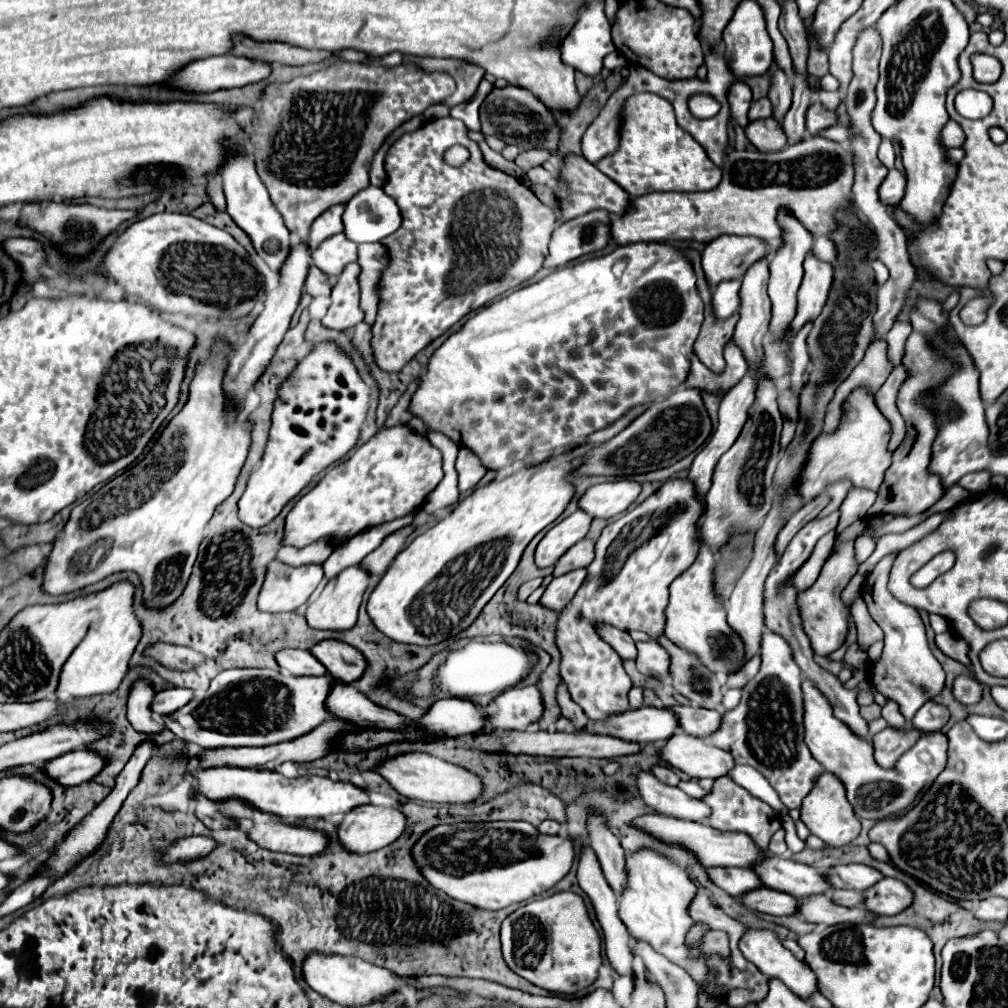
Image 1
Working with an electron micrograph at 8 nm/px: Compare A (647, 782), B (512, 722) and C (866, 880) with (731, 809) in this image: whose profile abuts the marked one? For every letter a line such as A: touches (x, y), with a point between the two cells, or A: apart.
A: touches (708, 808)
B: apart
C: apart

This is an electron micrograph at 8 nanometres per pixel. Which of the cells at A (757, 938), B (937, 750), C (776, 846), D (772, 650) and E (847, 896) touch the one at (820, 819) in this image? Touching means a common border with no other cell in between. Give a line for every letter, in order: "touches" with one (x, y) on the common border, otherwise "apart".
A: apart
B: touches (845, 792)
C: apart
D: touches (810, 789)
E: apart

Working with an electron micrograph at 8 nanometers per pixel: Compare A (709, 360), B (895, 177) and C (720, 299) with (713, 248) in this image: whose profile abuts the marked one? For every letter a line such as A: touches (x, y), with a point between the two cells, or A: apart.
A: touches (704, 273)
B: apart
C: touches (726, 279)

